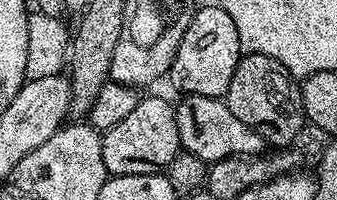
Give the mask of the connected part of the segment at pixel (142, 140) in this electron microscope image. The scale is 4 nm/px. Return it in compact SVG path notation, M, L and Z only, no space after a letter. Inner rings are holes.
M157 95L151 96L150 99L138 98L135 109L131 109L131 113L127 113L127 117L119 121L119 125L102 134L101 144L103 145L103 165L110 176L156 175L164 172L172 159L182 150L174 104L172 102L169 104L167 100L160 99Z

